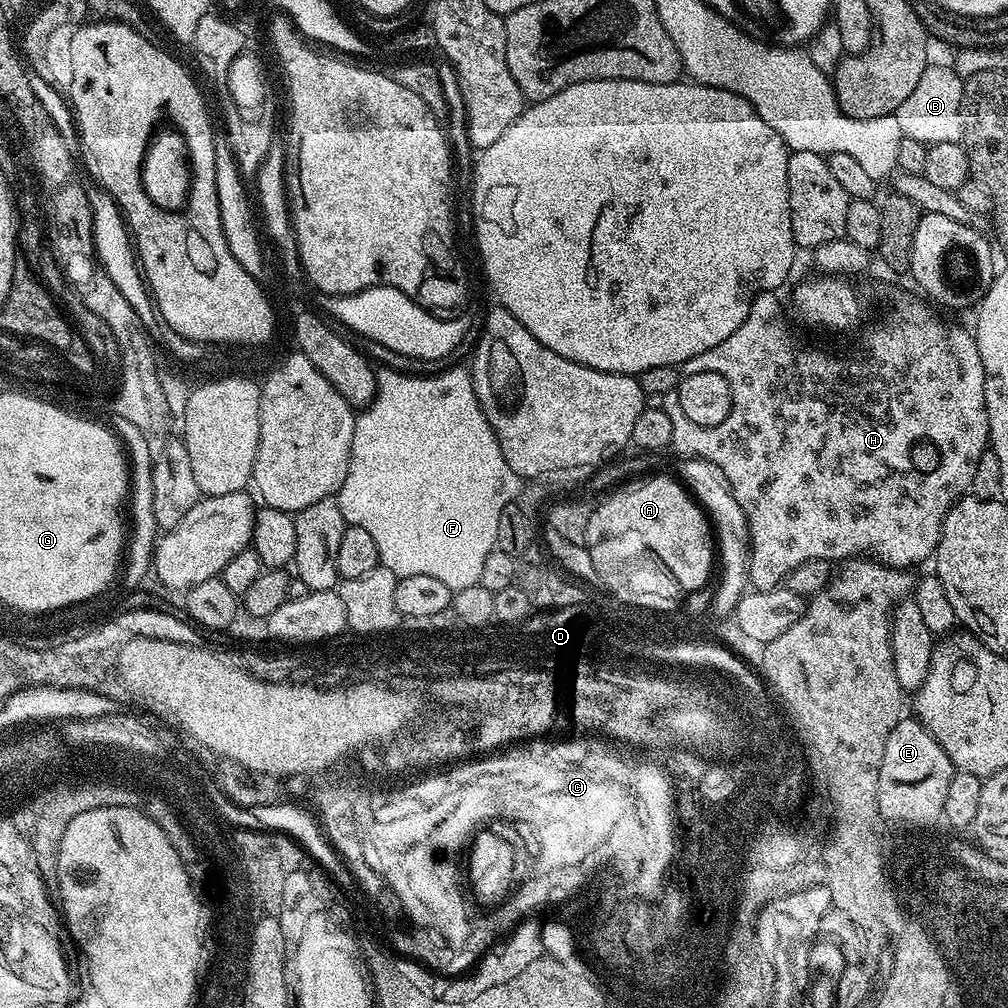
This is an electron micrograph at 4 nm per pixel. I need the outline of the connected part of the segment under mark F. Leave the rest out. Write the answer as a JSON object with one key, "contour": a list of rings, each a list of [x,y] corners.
{"contour":[[[452,368],[441,376],[427,374],[403,376],[400,372],[380,370],[376,373],[376,399],[357,415],[356,433],[352,439],[352,457],[344,485],[340,487],[338,499],[345,521],[349,525],[357,524],[362,530],[370,530],[370,538],[378,545],[380,563],[395,572],[397,577],[410,574],[430,574],[430,578],[438,578],[438,582],[446,582],[446,586],[459,590],[466,586],[480,583],[482,574],[482,558],[486,558],[489,550],[496,547],[498,534],[498,518],[502,518],[502,510],[513,503],[518,491],[518,477],[514,470],[508,468],[506,458],[496,441],[496,433],[492,431],[488,421],[488,413],[482,410],[480,400],[472,385],[471,371]]]}

